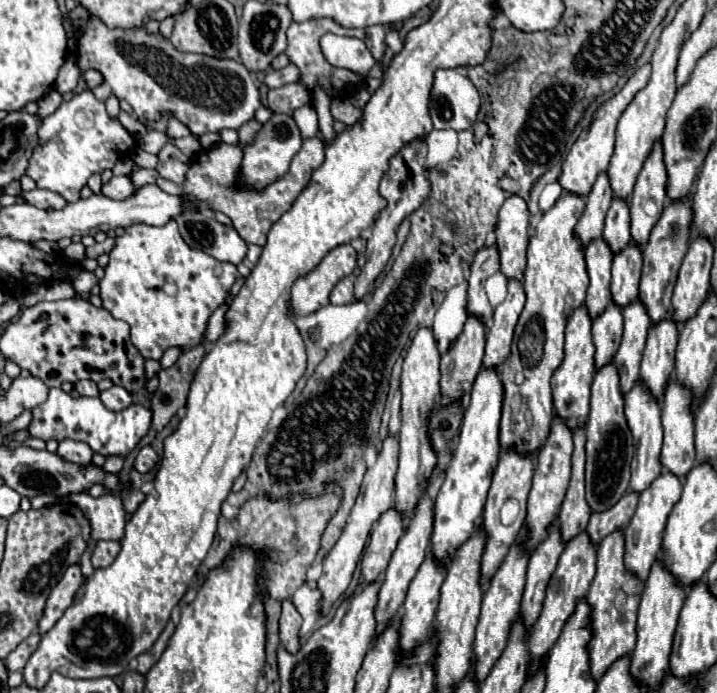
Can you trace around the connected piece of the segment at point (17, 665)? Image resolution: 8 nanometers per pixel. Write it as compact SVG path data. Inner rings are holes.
M31 634L29 638L25 638L25 640L5 658L5 668L7 668L9 672L13 672L13 670L23 670L25 662L27 662L29 656L35 652L39 640L41 640L39 634Z

